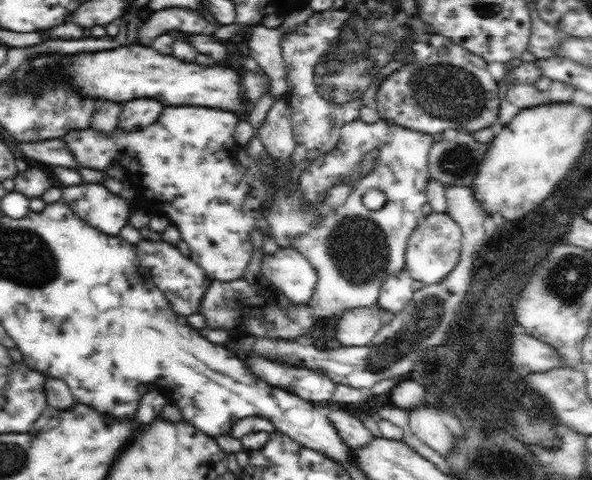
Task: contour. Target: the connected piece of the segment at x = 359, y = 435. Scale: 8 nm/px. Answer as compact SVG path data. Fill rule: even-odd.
M345 410L331 411L326 416L329 421L335 426L339 437L347 443L349 447L355 447L355 449L365 448L367 443L371 443L375 437L365 427L365 424L347 413Z

